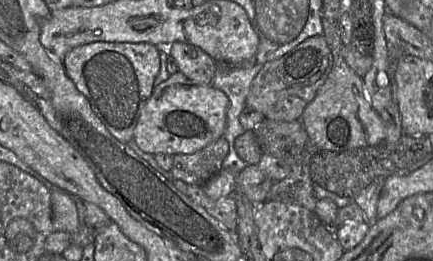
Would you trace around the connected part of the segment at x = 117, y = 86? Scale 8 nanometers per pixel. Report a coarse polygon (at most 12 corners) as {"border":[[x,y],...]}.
{"border":[[94,42],[63,65],[108,132],[133,139],[160,69],[150,43]]}

